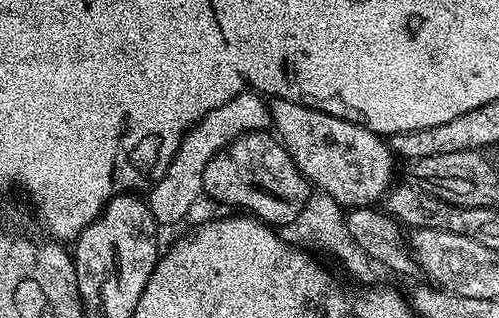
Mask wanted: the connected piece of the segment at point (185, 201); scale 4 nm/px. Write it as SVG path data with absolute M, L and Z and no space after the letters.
M254 91L240 92L228 105L216 107L216 111L204 115L204 119L196 122L182 137L172 163L168 163L168 171L164 171L162 178L149 186L148 204L157 224L162 227L174 225L193 211L198 196L201 198L204 193L208 163L221 149L235 144L243 133L261 133L270 128L270 106Z

